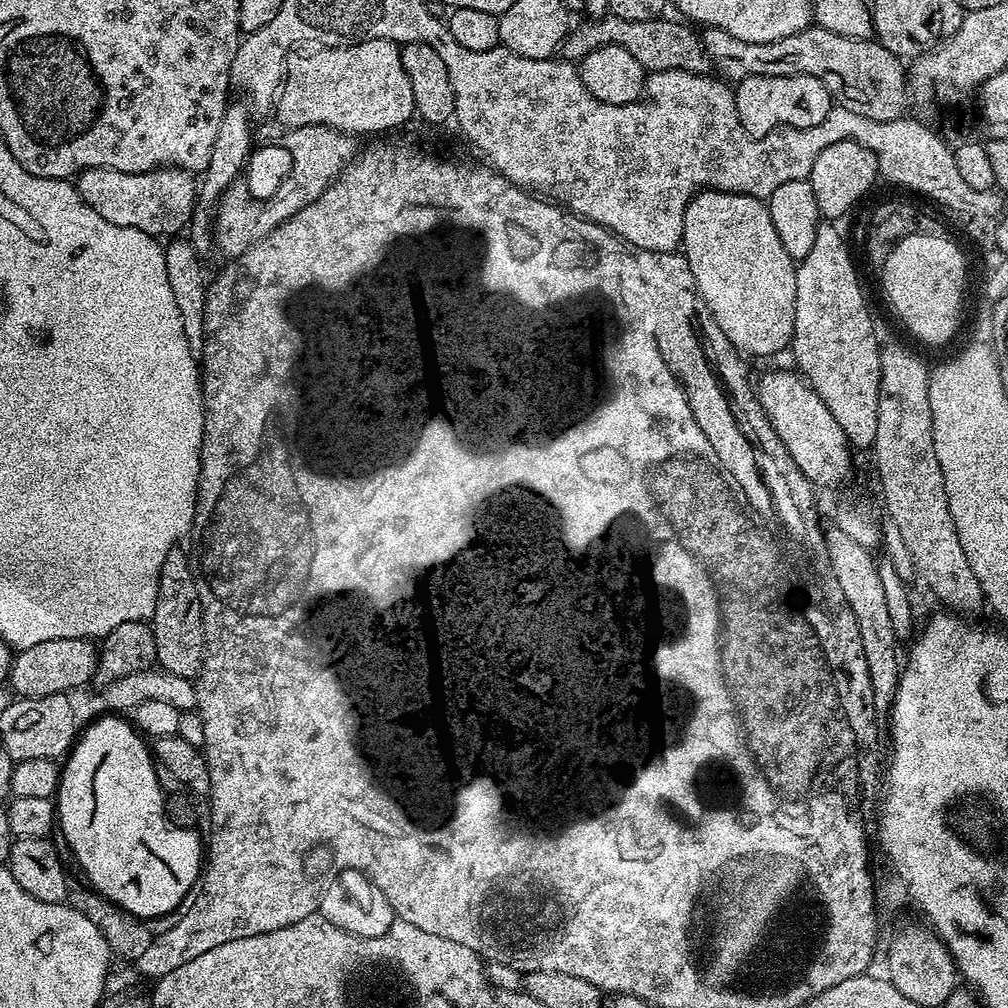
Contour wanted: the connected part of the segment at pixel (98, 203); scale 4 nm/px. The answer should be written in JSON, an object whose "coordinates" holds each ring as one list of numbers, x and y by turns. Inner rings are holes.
{"coordinates":[[87,168,79,173,75,186,80,197,106,222,130,226,157,238,172,238,189,227,198,200,193,173,183,168,155,168,149,172,119,172,113,168],[164,235,164,236,163,236]]}

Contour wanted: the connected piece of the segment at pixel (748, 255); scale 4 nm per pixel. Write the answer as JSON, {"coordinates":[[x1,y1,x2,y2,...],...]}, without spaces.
{"coordinates":[[705,190,696,193,691,202,686,206,684,215,684,239,682,241,682,254,688,260,688,271,691,283,698,286,699,299,706,302,706,306,712,311,712,317,718,322,722,334,731,342,732,347,741,353,749,352,752,356,772,356,789,347,794,334,794,310,796,309,796,264,786,254,782,242,778,239,778,230,774,230,774,222,770,218,770,210,767,203,759,196,747,196,741,192,713,192]]}

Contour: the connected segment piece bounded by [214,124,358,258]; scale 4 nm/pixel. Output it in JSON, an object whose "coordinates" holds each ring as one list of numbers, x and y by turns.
{"coordinates":[[325,124,302,126,287,133,287,143,295,146,293,151,293,169,281,184,280,191,268,200,260,200,252,196,244,178,235,180,232,185,220,195,219,205,214,213,214,244,217,249,235,258,246,254,258,242,262,242,270,233,281,226,298,210,310,206,318,198,322,198,325,190,332,185,349,163,357,155,357,137,339,132]]}

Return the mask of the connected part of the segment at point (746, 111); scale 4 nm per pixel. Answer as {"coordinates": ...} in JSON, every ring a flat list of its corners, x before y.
{"coordinates":[[748,76,735,85,734,91,740,124,746,134,757,138,770,134,776,128,818,126,818,122,822,122,822,118,826,118,826,114,834,106,826,86,822,86,818,78,809,76]]}

